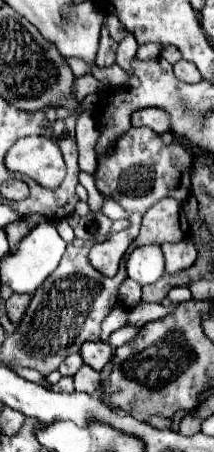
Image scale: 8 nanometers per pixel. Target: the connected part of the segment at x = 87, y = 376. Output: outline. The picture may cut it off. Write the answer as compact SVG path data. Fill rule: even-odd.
M82 365L78 369L78 373L74 375L74 385L76 385L76 391L82 391L82 393L94 393L100 385L102 377L98 371L94 371L92 367L88 365Z

